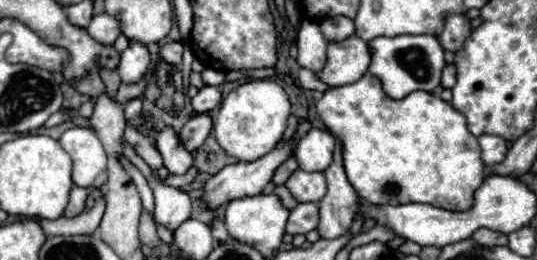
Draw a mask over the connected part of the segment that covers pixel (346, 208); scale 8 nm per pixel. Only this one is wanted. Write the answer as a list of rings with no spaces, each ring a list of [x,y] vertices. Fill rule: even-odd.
[[[335,147],[333,163],[325,171],[327,179],[327,193],[319,201],[319,237],[321,239],[337,239],[345,235],[353,223],[353,215],[359,207],[359,197],[355,189],[347,181],[343,171],[343,157],[341,147]]]

